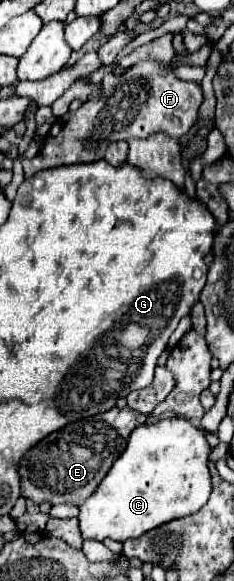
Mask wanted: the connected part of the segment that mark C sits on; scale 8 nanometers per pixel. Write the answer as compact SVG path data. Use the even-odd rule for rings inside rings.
M185 417L161 419L157 423L139 425L131 433L127 449L115 461L115 467L111 467L111 473L107 473L97 491L85 503L81 503L79 527L83 537L97 541L103 541L105 537L125 541L129 537L139 537L171 519L197 513L207 503L207 497L211 497L211 473L207 467L209 455L211 445L207 441L207 431L193 425Z

